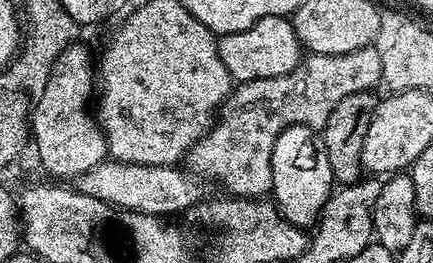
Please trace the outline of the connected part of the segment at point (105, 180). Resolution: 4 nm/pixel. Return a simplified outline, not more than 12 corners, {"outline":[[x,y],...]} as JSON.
{"outline":[[101,160],[78,191],[163,218],[203,199],[181,167]]}

